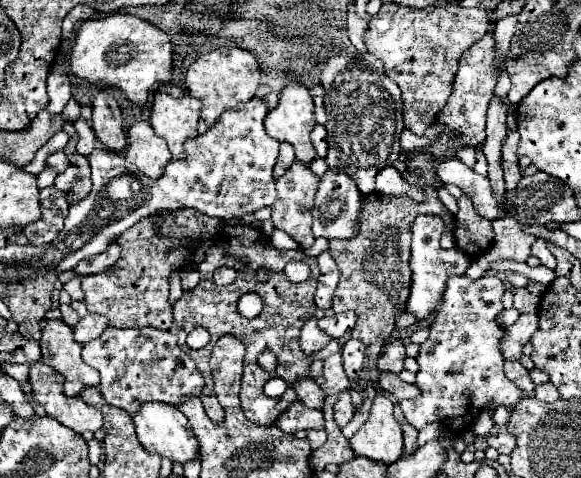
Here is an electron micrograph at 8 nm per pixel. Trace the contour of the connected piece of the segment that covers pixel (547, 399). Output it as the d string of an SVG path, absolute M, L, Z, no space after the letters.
M544 383L544 385L538 385L534 389L534 397L544 401L544 403L554 403L554 401L560 399L560 394L552 383Z

